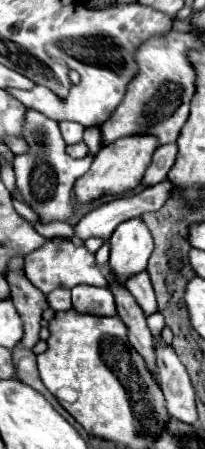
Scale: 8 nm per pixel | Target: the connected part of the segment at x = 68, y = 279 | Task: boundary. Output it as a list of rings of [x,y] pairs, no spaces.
[[[52,238],[44,246],[36,248],[26,256],[26,274],[28,280],[42,292],[48,294],[54,288],[74,288],[78,284],[94,284],[104,286],[104,270],[96,264],[94,254],[88,252],[84,246],[74,246],[70,240]]]

